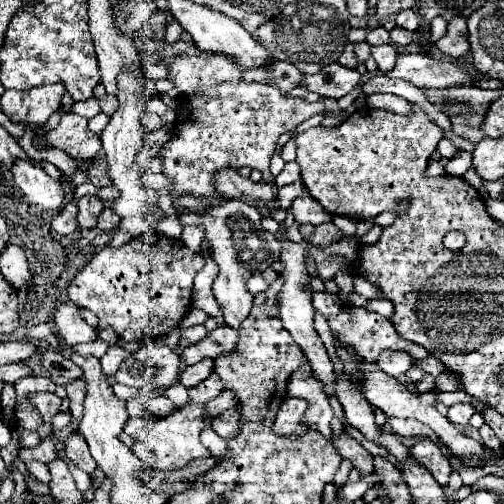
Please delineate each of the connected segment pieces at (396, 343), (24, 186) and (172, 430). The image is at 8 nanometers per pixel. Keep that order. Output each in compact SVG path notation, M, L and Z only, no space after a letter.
M343 305L339 315L335 317L329 317L329 327L331 331L335 333L337 339L341 339L347 347L351 347L359 357L363 357L367 363L377 363L377 357L383 349L391 349L391 351L405 351L409 353L411 357L415 359L425 359L429 357L429 351L423 349L421 345L415 345L411 341L405 341L403 337L397 335L393 323L385 317L381 317L379 313L369 313L365 311L363 307L349 307L349 305Z
M15 159L11 173L15 183L21 187L21 191L33 205L49 213L55 213L63 207L65 191L61 183L49 177L39 165L31 163L29 159Z
M183 405L171 411L165 417L159 417L147 431L147 437L141 443L135 443L131 449L141 457L147 467L159 471L175 471L183 469L191 459L209 457L211 451L201 443L199 435L203 431L203 423L211 421L211 415L201 405Z

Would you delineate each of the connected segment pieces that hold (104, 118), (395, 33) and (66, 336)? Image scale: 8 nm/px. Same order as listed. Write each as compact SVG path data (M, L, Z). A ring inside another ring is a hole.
M101 112L89 120L88 128L95 134L99 135L106 127L109 120L110 117Z
M395 27L391 31L391 41L395 45L409 45L409 43L413 43L413 39L415 39L413 31L407 31L407 29L401 29L401 27Z
M65 301L57 307L55 327L57 327L57 335L61 337L61 341L67 343L69 347L73 347L77 343L89 343L89 341L97 339L95 329L85 323L79 307L73 301Z

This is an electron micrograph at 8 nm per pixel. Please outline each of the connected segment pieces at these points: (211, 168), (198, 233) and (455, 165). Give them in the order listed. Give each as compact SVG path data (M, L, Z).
M183 31L177 43L159 41L153 59L157 63L171 61L169 79L183 91L183 101L175 123L175 137L157 153L157 157L163 161L163 173L173 179L173 199L193 195L205 197L211 203L223 201L221 193L217 193L215 185L211 183L211 177L227 165L235 169L249 165L251 169L261 171L263 181L275 181L269 171L269 161L277 139L283 133L291 133L313 115L341 115L335 99L307 103L303 99L285 97L275 85L243 81L243 69L239 65L235 65L229 57L199 51L187 31Z
M184 225L181 233L181 241L192 251L205 255L201 252L201 241L204 238L204 228L202 226Z
M459 155L459 157L455 157L455 159L451 159L449 163L447 163L447 167L445 167L445 173L447 175L457 175L457 177L463 177L465 173L463 173L463 155Z

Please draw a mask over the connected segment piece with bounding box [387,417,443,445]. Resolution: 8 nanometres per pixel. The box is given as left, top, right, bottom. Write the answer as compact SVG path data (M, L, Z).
M387 417L387 423L391 423L391 427L393 427L393 431L397 435L403 435L403 437L419 437L419 435L423 435L423 437L431 439L433 443L443 445L439 441L439 435L431 427L427 427L427 425L419 423L419 421L411 421L411 419L391 419L391 417Z

